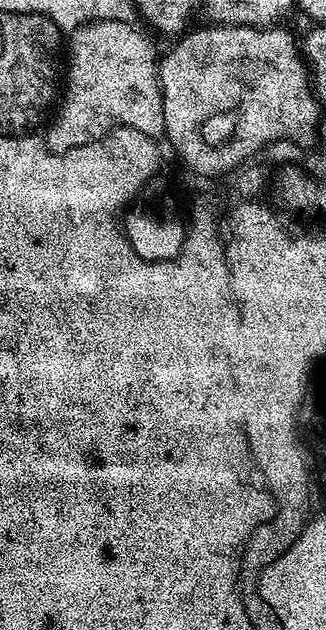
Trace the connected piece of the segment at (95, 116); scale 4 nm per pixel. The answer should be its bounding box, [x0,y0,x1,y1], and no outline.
[44,20,166,152]

